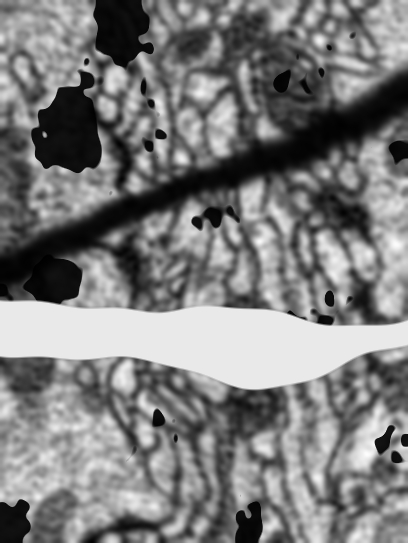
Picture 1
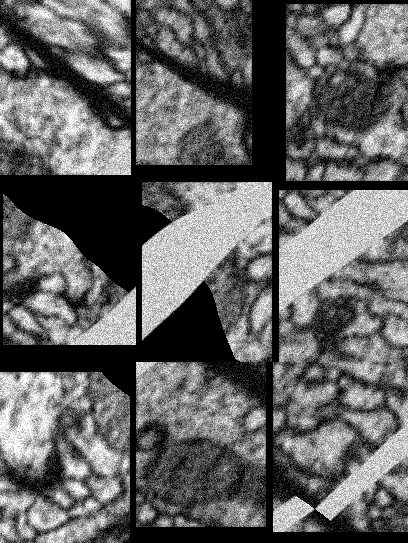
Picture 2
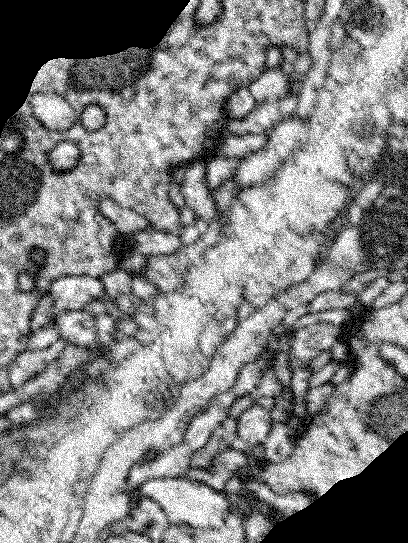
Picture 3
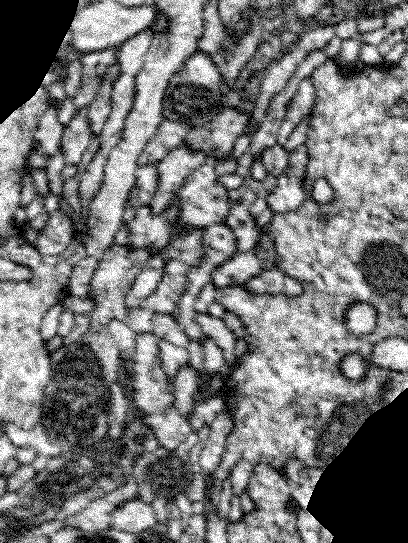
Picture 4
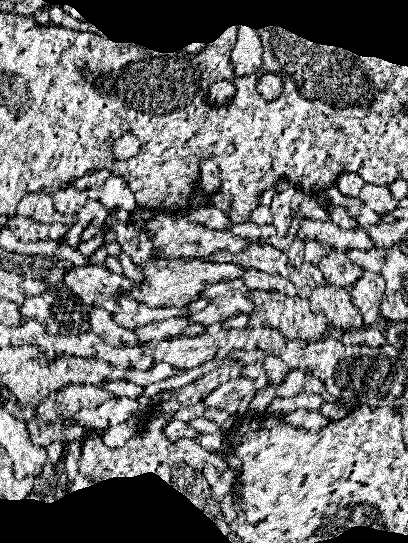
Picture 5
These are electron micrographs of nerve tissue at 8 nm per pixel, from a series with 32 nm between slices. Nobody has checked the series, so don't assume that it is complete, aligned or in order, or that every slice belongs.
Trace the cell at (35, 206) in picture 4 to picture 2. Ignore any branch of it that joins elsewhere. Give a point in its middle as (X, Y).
(78, 490)

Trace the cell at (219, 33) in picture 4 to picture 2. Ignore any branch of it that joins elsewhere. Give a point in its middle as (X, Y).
(395, 330)

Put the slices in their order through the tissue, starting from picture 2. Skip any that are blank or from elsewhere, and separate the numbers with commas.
2, 5, 1, 3, 4

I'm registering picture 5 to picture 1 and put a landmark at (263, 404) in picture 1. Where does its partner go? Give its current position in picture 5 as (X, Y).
(65, 315)

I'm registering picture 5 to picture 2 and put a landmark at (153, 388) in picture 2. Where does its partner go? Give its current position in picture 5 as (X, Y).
(255, 127)

